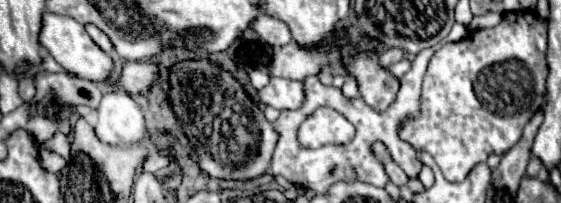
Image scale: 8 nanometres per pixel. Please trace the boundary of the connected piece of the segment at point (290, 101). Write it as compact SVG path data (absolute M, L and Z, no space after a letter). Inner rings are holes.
M270 78L268 86L258 92L258 100L278 110L296 110L304 104L304 84L300 80Z

